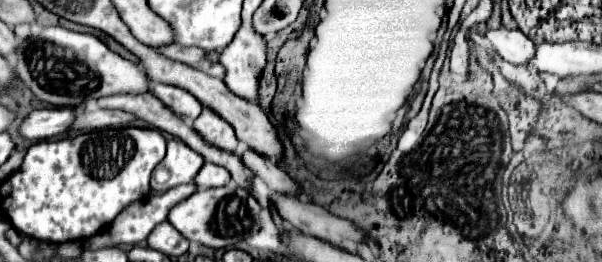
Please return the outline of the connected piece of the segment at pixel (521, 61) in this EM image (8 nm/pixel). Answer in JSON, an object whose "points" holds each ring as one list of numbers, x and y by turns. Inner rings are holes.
{"points":[[488,29,484,36,498,50,494,61,499,70,502,62,508,62,512,66,524,66,528,60,534,58,536,44,530,38,526,38,520,30]]}

